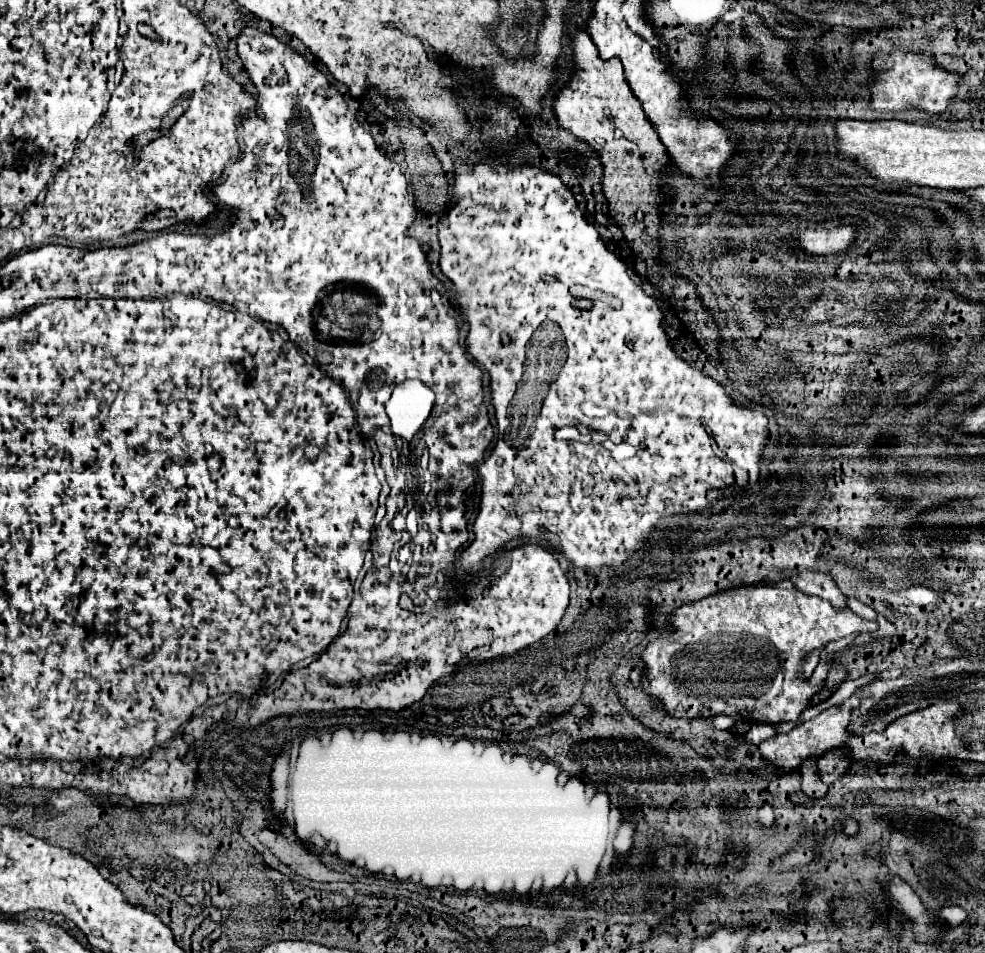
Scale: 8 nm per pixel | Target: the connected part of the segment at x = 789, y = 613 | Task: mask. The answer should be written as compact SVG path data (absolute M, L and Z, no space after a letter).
M748 585L718 591L700 601L678 607L670 615L670 623L676 627L676 633L668 639L650 641L642 653L642 659L648 665L642 685L654 695L654 705L666 707L666 711L670 711L674 717L740 713L750 721L770 725L796 721L816 693L808 681L802 681L800 673L800 661L808 651L850 633L872 633L878 629L876 621L866 621L854 615L850 609L836 611L820 597L810 597L796 589L782 589L774 585Z

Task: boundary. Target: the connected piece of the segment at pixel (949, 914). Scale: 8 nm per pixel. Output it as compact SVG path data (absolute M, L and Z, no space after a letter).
M954 905L954 907L944 907L944 909L940 911L940 917L942 917L944 921L948 921L950 925L960 925L960 923L966 919L966 911L964 911L962 907L958 907L958 905Z

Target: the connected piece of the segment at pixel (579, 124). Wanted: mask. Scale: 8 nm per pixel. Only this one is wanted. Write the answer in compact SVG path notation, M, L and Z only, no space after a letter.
M586 31L576 33L572 47L576 75L554 101L558 123L570 129L576 137L588 141L592 147L594 143L622 143L622 151L666 151L656 127L644 113L642 105L632 97L632 89L626 83L620 59L600 59L598 49Z

